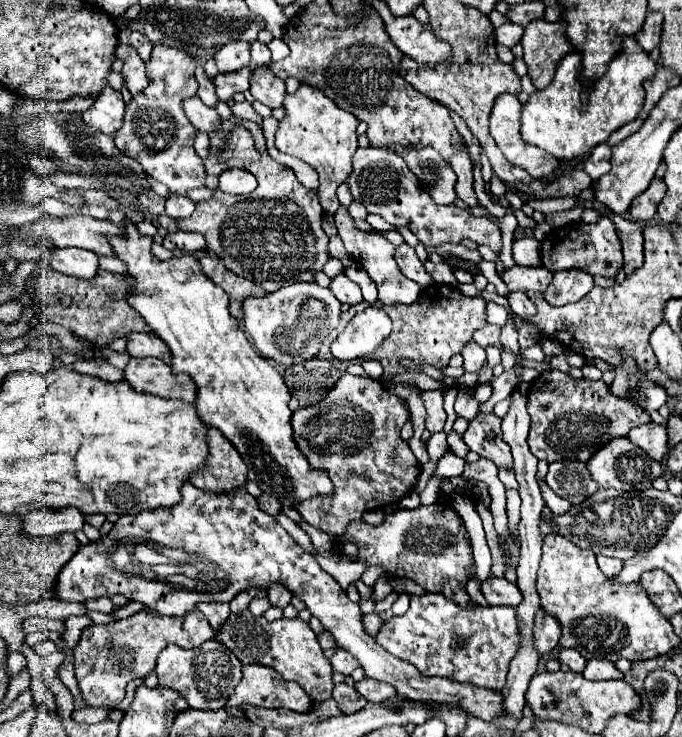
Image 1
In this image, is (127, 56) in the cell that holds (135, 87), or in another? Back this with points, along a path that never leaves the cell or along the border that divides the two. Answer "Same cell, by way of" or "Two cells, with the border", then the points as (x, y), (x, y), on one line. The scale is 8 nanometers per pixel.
Same cell, by way of (131, 72)

